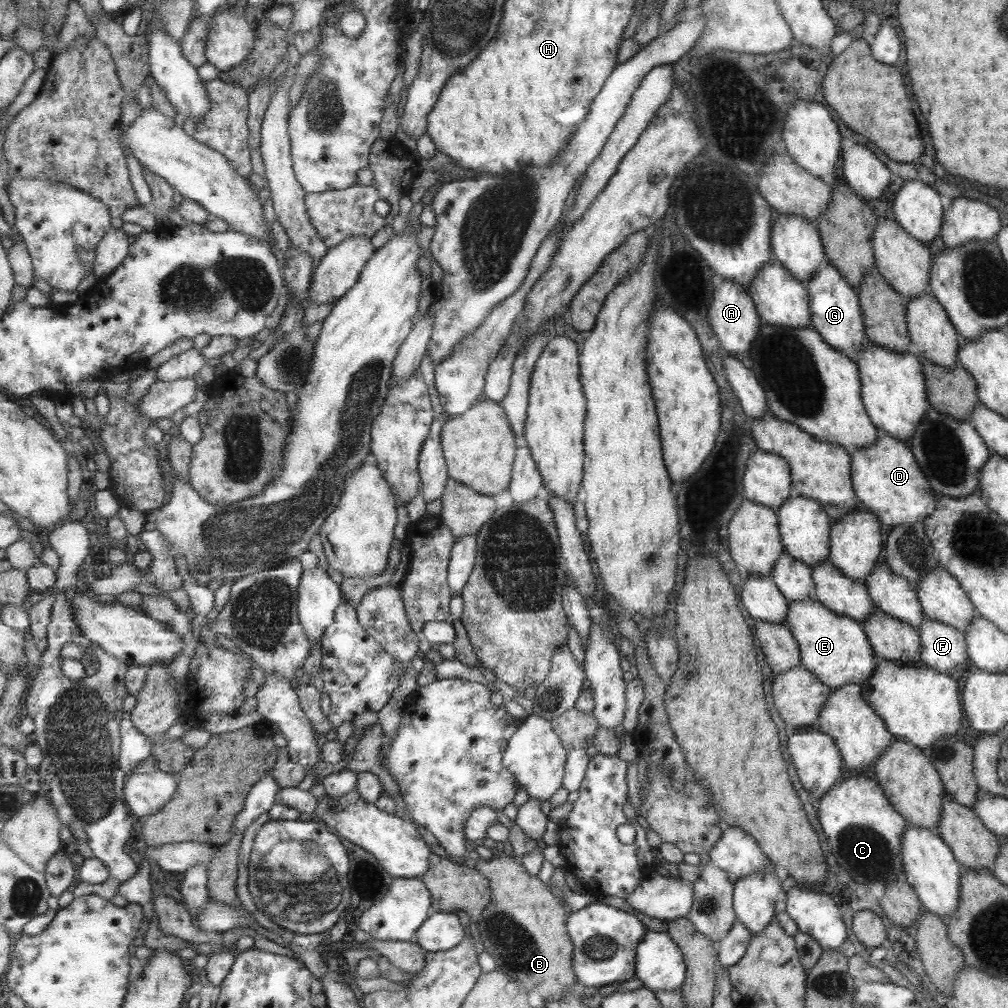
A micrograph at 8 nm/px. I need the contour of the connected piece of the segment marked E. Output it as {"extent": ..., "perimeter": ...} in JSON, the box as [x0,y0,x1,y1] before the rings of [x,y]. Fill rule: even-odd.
{"extent":[787,596,877,690],"perimeter":[[[813,596],[807,600],[788,601],[787,628],[791,631],[797,647],[800,648],[800,664],[805,670],[811,671],[821,683],[831,690],[837,690],[849,684],[860,685],[872,676],[876,668],[877,658],[868,643],[867,635],[863,627],[855,619],[845,615],[837,615],[835,611],[829,610]]]}

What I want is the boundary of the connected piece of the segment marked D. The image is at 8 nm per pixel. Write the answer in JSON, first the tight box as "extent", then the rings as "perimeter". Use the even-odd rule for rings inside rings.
{"extent":[850,431,937,528],"perimeter":[[[880,431],[878,439],[869,446],[850,452],[852,487],[859,505],[877,515],[883,528],[923,522],[937,506],[935,494],[927,484],[927,476],[920,469],[911,447]]]}

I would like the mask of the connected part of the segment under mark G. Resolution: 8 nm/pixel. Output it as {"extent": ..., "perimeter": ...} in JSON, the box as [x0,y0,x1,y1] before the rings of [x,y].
{"extent":[804,263,865,361],"perimeter":[[[828,263],[821,267],[811,280],[805,282],[804,286],[807,287],[807,298],[812,306],[811,327],[820,333],[821,338],[829,346],[835,347],[841,354],[848,355],[849,359],[855,361],[864,348],[865,336],[863,336],[864,322],[861,322],[863,311],[853,288],[848,285],[840,271]]]}

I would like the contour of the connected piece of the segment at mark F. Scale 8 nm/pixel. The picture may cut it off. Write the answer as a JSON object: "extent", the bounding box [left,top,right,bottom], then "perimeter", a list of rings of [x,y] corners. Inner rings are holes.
{"extent":[917,618,968,672],"perimeter":[[[926,618],[917,630],[920,640],[920,660],[933,670],[953,672],[953,668],[963,668],[968,654],[965,654],[965,635],[947,623]]]}

